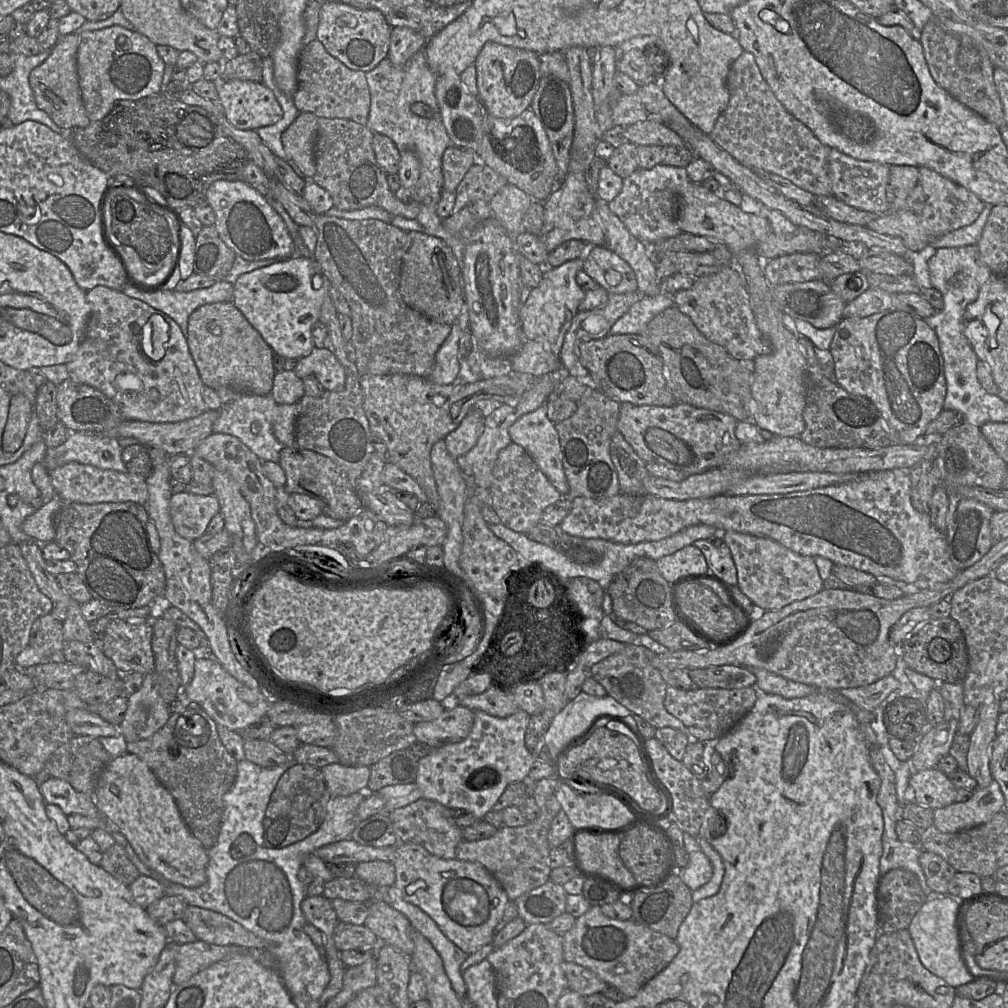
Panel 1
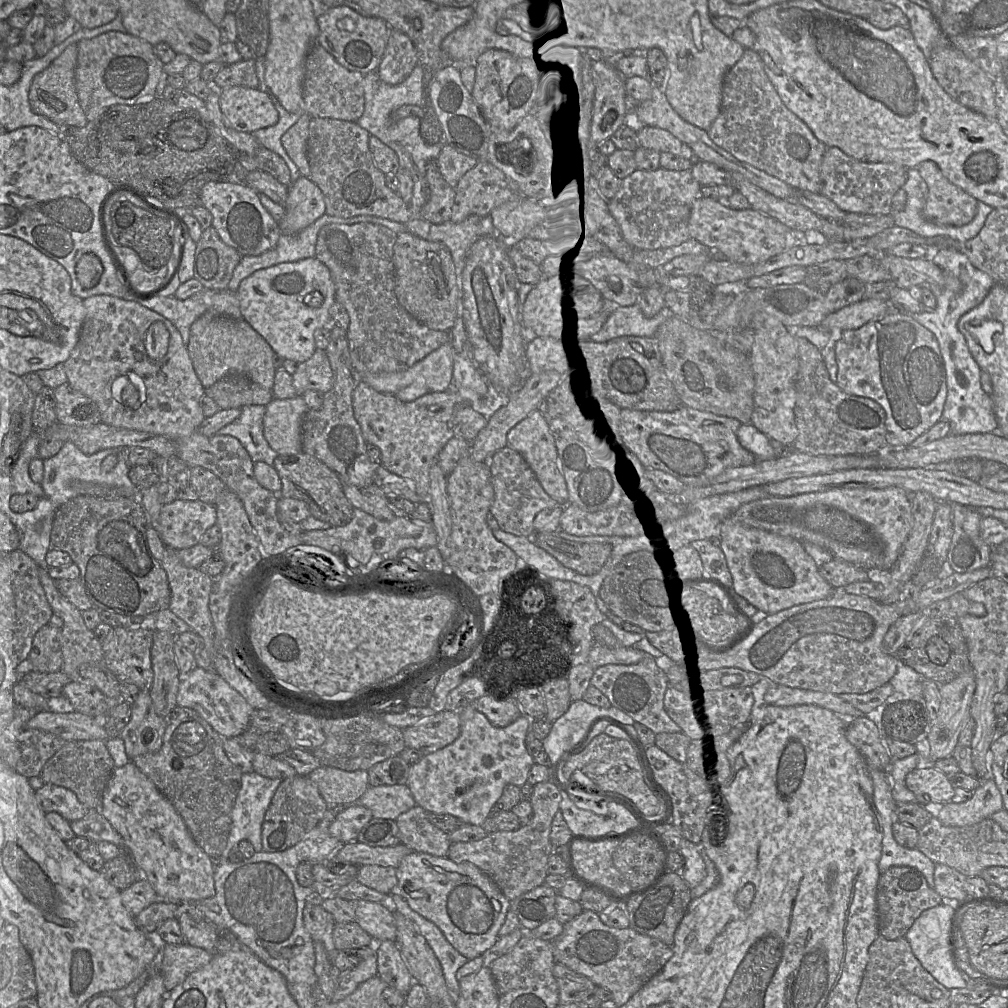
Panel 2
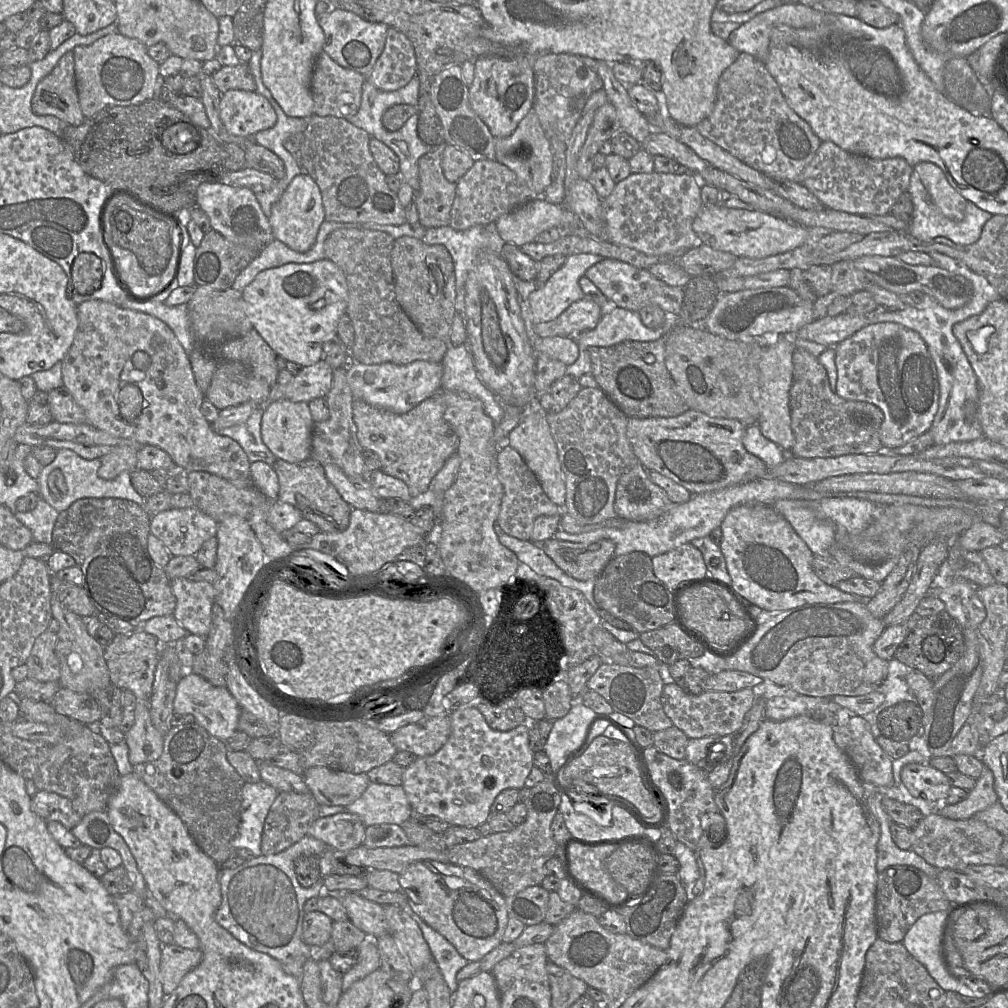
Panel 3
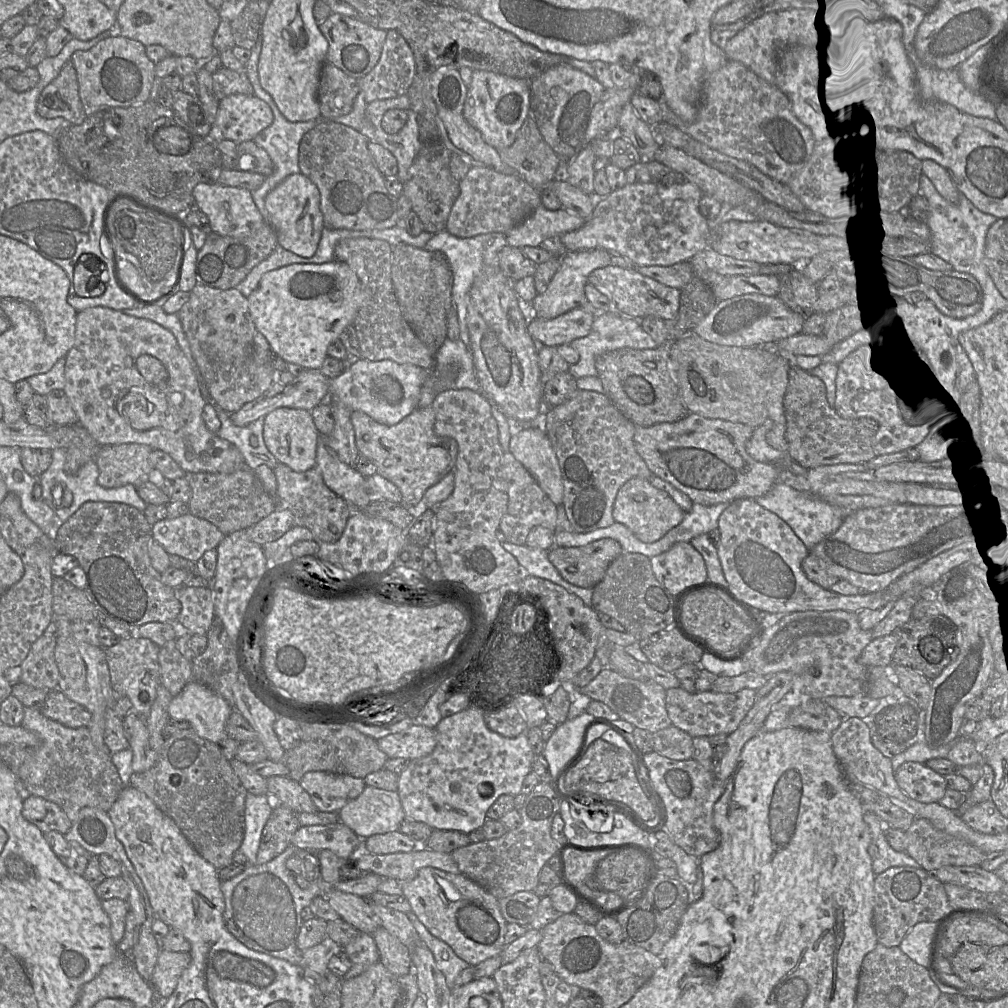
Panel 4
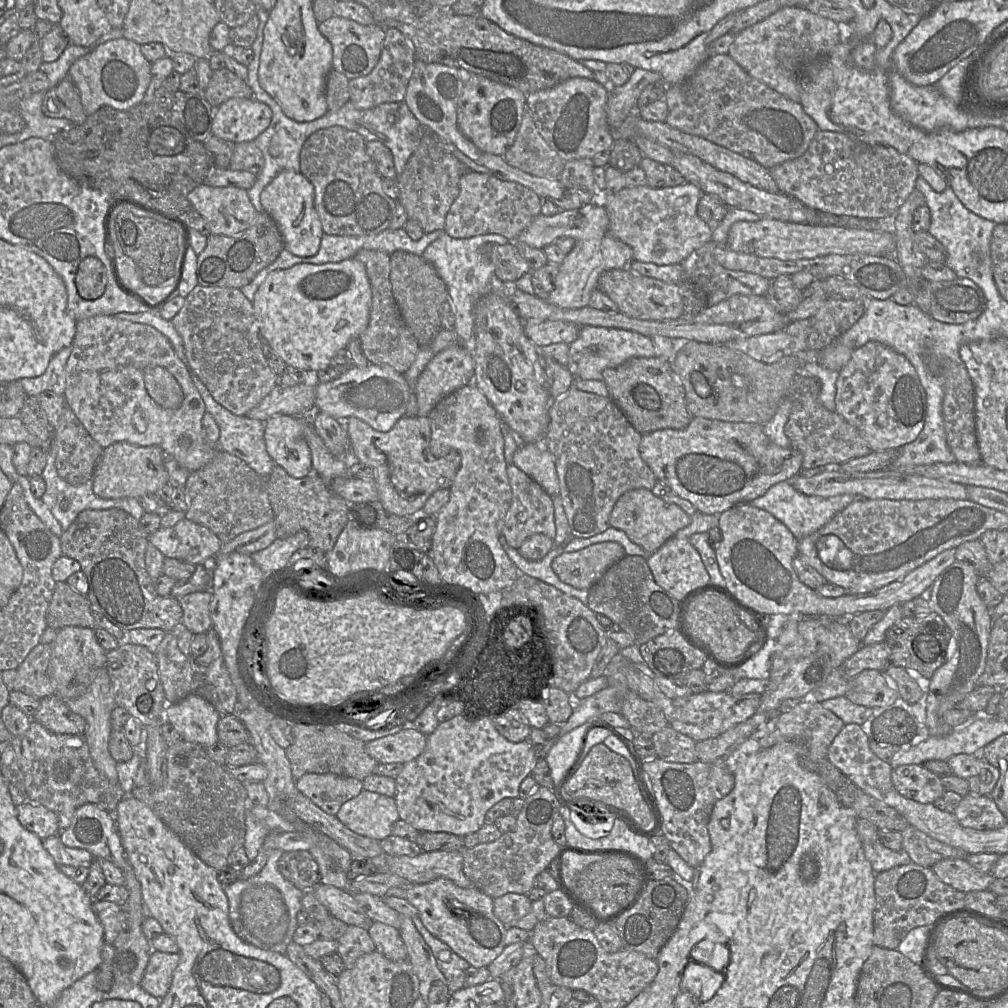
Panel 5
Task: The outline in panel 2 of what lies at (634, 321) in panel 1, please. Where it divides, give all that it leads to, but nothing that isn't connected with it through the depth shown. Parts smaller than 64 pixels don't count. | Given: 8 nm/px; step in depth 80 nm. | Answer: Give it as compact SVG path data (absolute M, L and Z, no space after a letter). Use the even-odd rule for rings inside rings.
M638 304L614 307L593 341L606 343L622 336L654 337L659 326L672 315L666 306L652 318L645 317Z

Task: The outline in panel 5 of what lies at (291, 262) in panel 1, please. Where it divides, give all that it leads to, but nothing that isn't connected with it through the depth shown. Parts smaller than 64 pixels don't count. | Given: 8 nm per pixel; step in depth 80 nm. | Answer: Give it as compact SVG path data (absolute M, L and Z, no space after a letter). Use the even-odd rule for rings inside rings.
M351 258L321 265L301 263L289 269L273 271L257 289L252 306L260 336L287 365L319 371L331 365L335 354L365 331L371 303L372 292L365 266Z

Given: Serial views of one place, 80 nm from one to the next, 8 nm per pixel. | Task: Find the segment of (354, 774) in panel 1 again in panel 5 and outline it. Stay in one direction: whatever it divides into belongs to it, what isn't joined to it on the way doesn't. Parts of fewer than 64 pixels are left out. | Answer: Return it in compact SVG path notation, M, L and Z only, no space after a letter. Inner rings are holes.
M306 773L296 781L298 790L328 814L336 815L345 802L356 797L363 781L333 773Z

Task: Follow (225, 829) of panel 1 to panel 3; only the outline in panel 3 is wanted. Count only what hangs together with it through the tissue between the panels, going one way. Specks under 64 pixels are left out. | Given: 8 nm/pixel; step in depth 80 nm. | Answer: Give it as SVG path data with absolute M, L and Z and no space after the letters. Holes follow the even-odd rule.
M264 781L245 782L242 791L241 823L233 849L246 848L254 857L261 855L261 840L267 814L278 791Z

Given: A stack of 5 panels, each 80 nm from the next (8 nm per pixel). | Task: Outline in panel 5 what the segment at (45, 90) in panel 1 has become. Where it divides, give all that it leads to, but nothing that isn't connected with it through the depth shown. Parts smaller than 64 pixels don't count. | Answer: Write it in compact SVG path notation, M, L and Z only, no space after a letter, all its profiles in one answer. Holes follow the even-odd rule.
M68 76L46 91L42 112L51 118L68 119L73 124L82 124L87 118L79 91Z

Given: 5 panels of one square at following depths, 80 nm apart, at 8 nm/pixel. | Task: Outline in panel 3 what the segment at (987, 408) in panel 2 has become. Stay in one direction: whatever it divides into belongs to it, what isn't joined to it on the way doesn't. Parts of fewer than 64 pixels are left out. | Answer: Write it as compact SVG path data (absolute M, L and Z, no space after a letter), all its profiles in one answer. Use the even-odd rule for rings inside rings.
M928 252L936 266L946 269L954 274L964 276L973 285L973 297L971 301L962 308L948 310L943 308L932 298L930 307L917 310L907 306L900 311L888 311L887 309L876 309L868 315L868 325L894 322L917 332L925 344L936 366L939 383L939 405L929 429L933 437L933 444L948 444L951 442L965 442L978 439L983 436L981 425L976 418L969 421L966 418L964 407L966 402L973 401L978 404L979 389L976 375L956 337L952 328L956 323L962 322L972 316L978 315L993 301L1000 299L1000 295L989 281L982 275L971 270L965 262L940 252Z

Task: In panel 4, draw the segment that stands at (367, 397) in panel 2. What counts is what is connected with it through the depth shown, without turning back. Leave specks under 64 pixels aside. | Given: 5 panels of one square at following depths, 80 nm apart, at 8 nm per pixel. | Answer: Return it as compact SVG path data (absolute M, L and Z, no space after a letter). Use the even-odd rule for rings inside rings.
M431 406L416 408L392 426L378 423L358 410L351 412L351 422L359 455L370 459L377 466L377 473L400 489L401 504L406 508L413 508L421 501L429 487L454 470L458 443L453 438L435 434L435 412Z

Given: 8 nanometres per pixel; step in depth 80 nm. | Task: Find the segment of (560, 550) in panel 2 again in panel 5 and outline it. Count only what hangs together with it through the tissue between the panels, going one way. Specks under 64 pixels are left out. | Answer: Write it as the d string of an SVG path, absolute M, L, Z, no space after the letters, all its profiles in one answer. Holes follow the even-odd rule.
M607 541L590 545L575 552L563 552L552 561L552 569L565 584L576 589L591 589L605 572L626 556L625 550L617 542Z

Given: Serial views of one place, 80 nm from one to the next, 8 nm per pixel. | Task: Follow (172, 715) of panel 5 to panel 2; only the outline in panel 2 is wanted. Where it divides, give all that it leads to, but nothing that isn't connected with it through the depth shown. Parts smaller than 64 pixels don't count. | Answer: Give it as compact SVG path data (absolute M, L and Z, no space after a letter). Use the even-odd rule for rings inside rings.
M199 666L182 676L176 704L195 710L223 738L232 738L241 734L250 725L254 711L245 698L216 671L208 671Z

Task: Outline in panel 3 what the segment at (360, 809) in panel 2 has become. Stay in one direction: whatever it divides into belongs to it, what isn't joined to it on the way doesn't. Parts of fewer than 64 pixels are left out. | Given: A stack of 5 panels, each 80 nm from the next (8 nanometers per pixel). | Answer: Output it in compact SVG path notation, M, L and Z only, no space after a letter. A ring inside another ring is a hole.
M341 812L318 818L306 835L323 841L338 854L345 854L363 844L365 829L366 826L358 815Z

